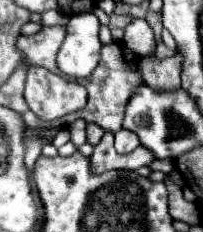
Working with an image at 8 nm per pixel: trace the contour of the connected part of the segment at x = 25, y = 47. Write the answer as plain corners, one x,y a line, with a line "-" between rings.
43,26
37,34
19,38
19,50
29,58
29,62
35,66
45,66
47,70
53,72
57,72
55,56
59,44
61,44
61,26
55,28

